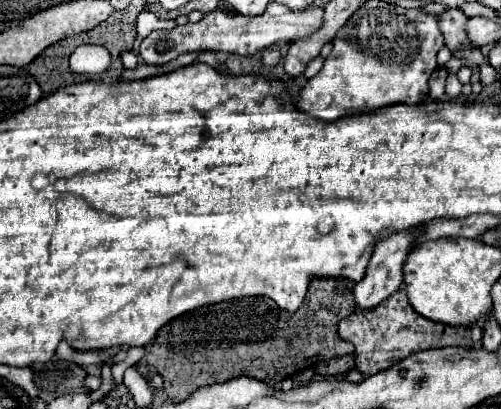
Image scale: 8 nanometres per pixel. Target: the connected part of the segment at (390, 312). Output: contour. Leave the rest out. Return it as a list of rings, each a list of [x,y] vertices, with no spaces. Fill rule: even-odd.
[[[395,293],[393,297],[385,299],[383,303],[379,303],[375,309],[367,309],[367,311],[355,311],[353,315],[349,315],[347,319],[343,319],[339,323],[339,335],[347,341],[351,341],[355,345],[355,355],[357,355],[357,369],[363,373],[363,375],[375,375],[379,371],[385,371],[389,369],[391,365],[399,363],[403,357],[411,355],[411,353],[417,353],[417,351],[423,351],[423,349],[431,349],[431,347],[447,347],[447,345],[461,345],[461,347],[471,347],[471,327],[449,327],[449,325],[443,325],[443,323],[433,323],[425,317],[421,317],[419,313],[415,313],[411,309],[411,305],[405,305],[401,307],[399,305],[399,299],[397,299],[399,293]]]

